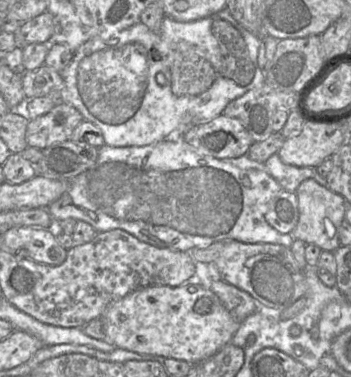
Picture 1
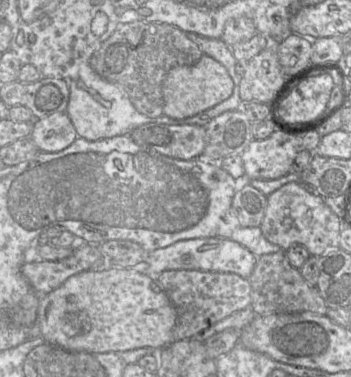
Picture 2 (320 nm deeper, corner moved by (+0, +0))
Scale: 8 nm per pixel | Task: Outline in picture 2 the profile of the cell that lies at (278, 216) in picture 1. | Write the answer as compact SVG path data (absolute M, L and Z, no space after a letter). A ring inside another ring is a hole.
M245 185L235 193L232 208L242 226L260 227L267 204L266 195L251 185Z

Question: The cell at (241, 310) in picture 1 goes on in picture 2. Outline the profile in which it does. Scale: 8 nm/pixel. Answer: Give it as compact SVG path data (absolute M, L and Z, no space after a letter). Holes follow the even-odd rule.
M166 270L156 280L176 311L173 341L191 339L217 322L251 305L251 285L235 273Z

